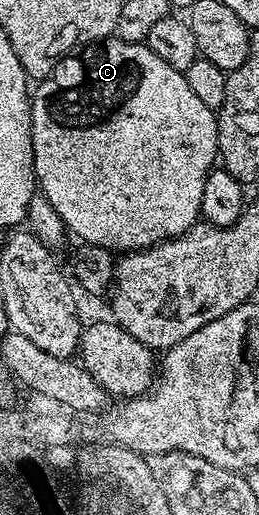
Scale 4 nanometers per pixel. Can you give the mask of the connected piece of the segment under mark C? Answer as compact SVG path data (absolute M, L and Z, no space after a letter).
M107 38L83 47L77 54L63 56L49 76L35 88L38 89L33 89L30 101L34 179L41 195L56 210L67 229L79 236L77 239L81 243L106 248L111 254L139 252L142 248L150 248L173 236L182 236L192 225L199 223L206 173L215 167L219 159L218 118L215 109L204 106L204 102L196 98L195 92L188 86L185 71L168 66L168 62L164 62L164 58L146 47L145 43L133 44L117 38Z

